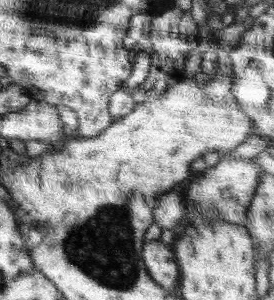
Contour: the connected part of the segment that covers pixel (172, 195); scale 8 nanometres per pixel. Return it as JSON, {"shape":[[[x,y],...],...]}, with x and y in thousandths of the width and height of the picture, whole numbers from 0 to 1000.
{"shape":[[[646,613],[591,647],[562,693],[562,740],[591,760],[628,763],[668,740],[679,720],[679,683],[668,683],[668,620]]]}

